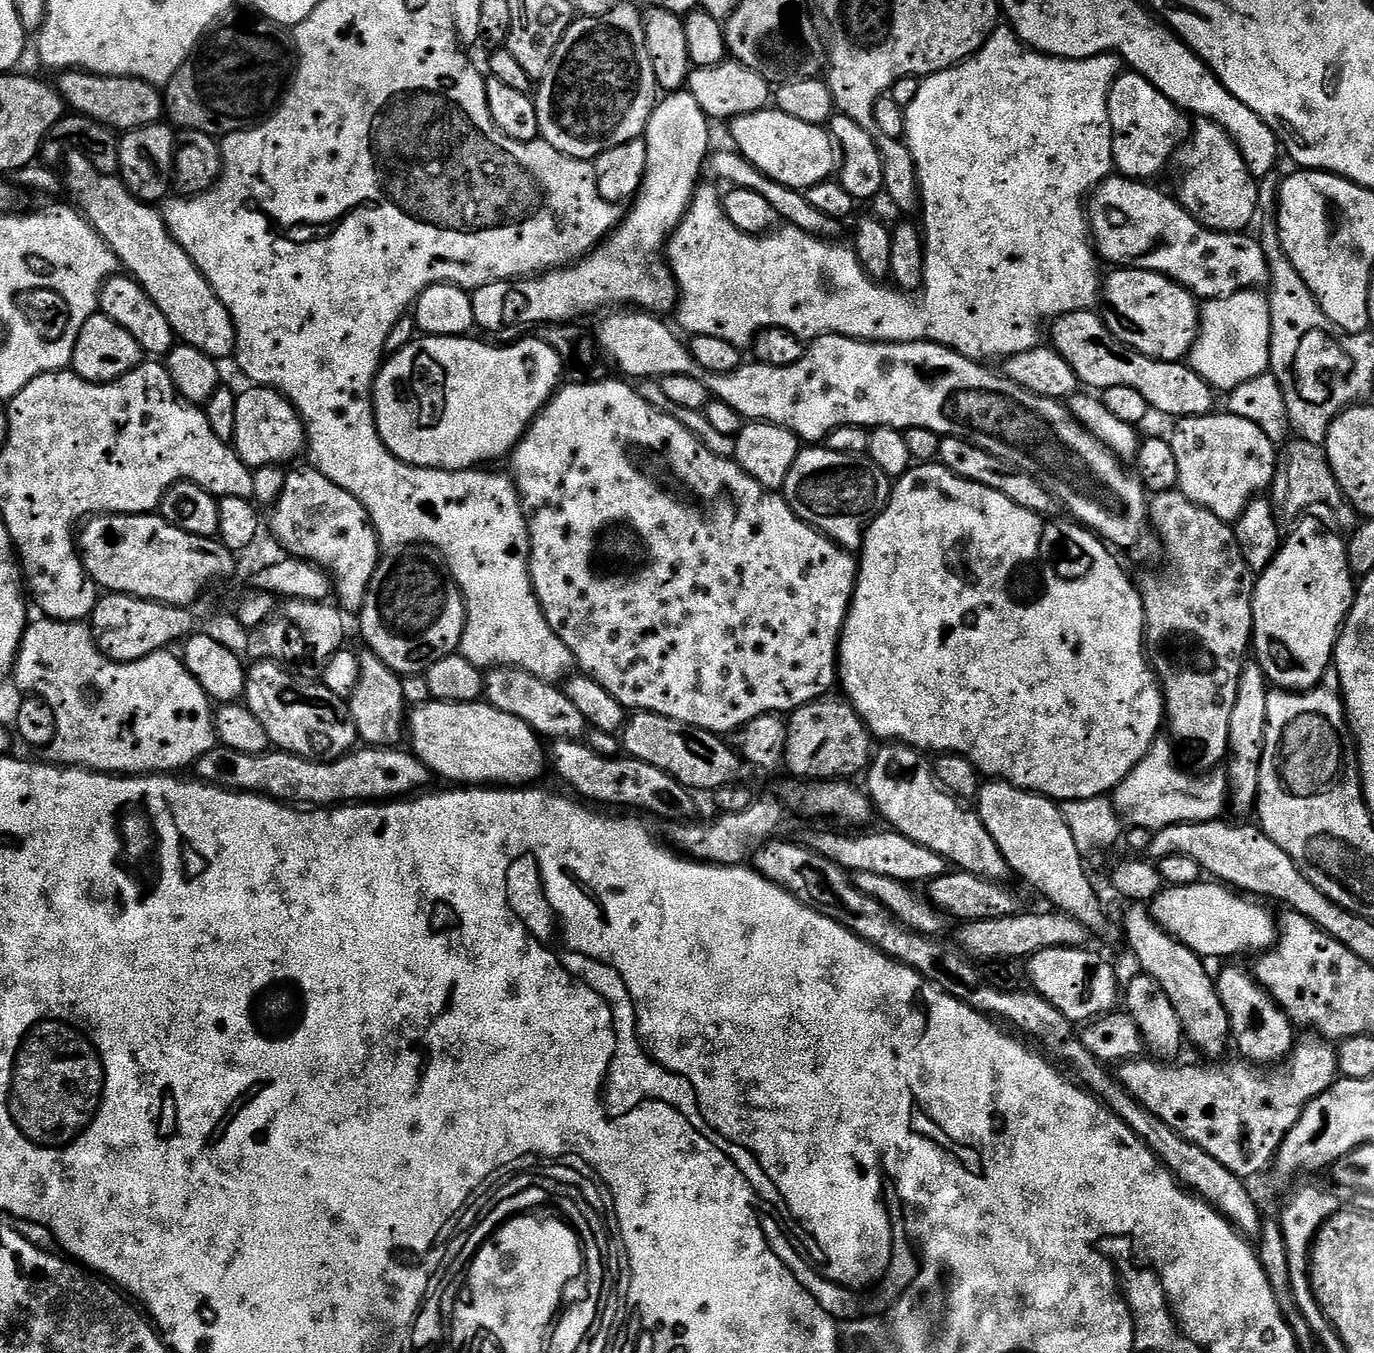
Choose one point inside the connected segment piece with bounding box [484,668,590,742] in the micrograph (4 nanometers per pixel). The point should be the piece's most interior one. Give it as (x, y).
(544, 706)

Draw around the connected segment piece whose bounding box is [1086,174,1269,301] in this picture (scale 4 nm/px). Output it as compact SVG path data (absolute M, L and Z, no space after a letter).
M1113 174L1100 183L1086 201L1088 226L1096 255L1105 265L1121 268L1137 268L1157 272L1188 289L1201 301L1217 300L1239 292L1260 290L1269 283L1268 259L1262 254L1262 246L1255 235L1244 232L1215 232L1203 228L1194 217L1180 205L1179 199L1159 192L1148 182L1129 180L1126 176Z

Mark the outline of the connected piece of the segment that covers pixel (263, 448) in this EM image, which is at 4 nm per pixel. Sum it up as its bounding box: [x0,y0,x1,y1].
[234,386,306,470]

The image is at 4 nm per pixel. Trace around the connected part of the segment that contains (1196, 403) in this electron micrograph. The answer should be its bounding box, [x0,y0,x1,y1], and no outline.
[1051,310,1218,418]

